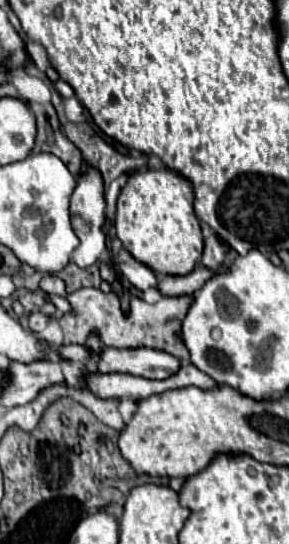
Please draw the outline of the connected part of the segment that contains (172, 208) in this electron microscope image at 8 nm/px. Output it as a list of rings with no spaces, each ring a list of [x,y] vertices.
[[[167,168],[133,172],[117,198],[117,238],[135,260],[147,264],[153,272],[183,276],[195,268],[203,252],[203,236],[193,212],[193,200],[191,184]]]

